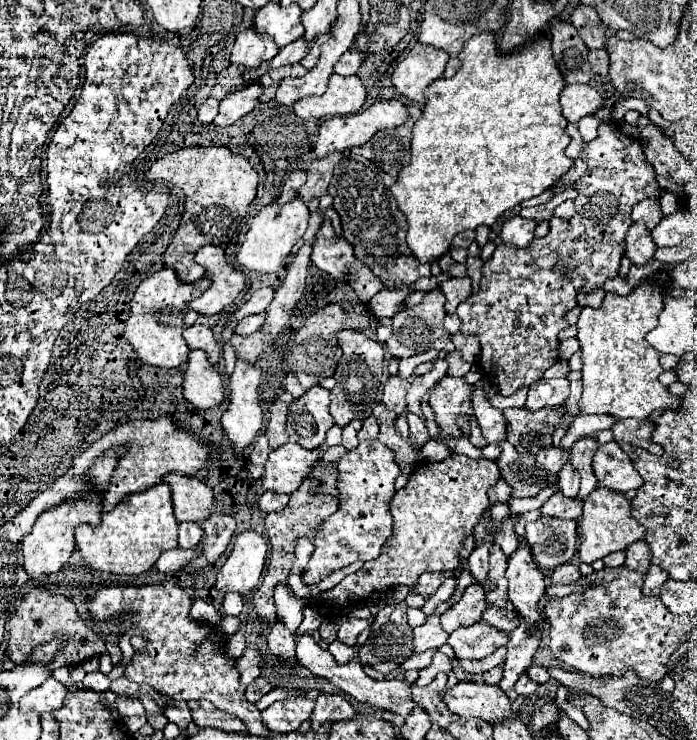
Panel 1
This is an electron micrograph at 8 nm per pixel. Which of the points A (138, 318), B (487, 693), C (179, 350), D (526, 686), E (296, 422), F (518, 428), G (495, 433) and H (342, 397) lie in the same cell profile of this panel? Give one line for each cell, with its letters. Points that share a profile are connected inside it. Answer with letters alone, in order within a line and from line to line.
A C
B
D
E
F
G
H

